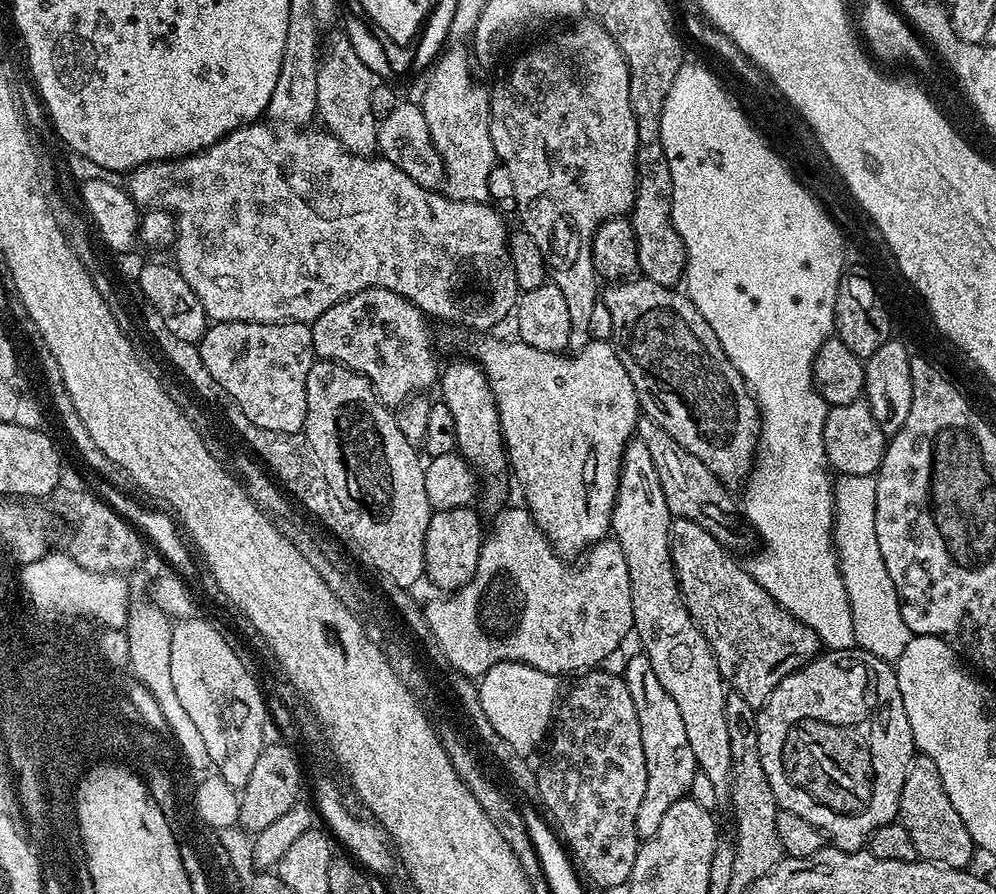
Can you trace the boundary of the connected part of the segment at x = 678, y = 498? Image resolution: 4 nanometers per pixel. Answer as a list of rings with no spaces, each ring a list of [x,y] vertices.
[[[641,415],[636,421],[635,435],[646,442],[646,450],[650,450],[650,458],[656,467],[658,482],[662,484],[662,494],[666,494],[666,506],[672,511],[673,517],[690,522],[698,522],[707,532],[712,533],[717,540],[728,542],[732,532],[728,529],[728,512],[732,502],[724,490],[721,477],[716,476],[694,454],[690,454],[662,426],[658,426],[649,416]]]

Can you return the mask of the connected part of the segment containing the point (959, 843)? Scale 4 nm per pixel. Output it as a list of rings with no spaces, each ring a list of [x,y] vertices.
[[[920,754],[913,759],[902,786],[898,820],[910,833],[919,859],[933,860],[935,864],[951,868],[967,869],[971,865],[968,863],[974,853],[972,835],[966,830],[966,822],[962,822],[958,810],[954,810],[954,802],[950,802],[944,789],[942,774],[938,774],[938,766],[934,766],[929,756]]]

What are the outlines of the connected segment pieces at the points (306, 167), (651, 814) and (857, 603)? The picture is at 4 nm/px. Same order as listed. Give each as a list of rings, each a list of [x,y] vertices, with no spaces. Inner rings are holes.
[[[253,122],[244,125],[243,128],[235,128],[217,144],[211,144],[203,152],[182,156],[175,160],[154,160],[151,164],[143,164],[141,168],[131,173],[130,195],[137,205],[151,206],[153,209],[172,213],[178,229],[178,235],[174,240],[175,267],[179,268],[182,278],[190,282],[190,290],[198,294],[209,321],[238,322],[241,320],[251,324],[311,325],[340,300],[358,294],[360,284],[367,284],[368,287],[386,287],[392,292],[399,292],[409,300],[424,300],[424,296],[432,296],[436,304],[444,304],[444,322],[446,322],[448,319],[448,264],[440,268],[440,264],[432,264],[432,260],[444,260],[444,256],[448,256],[448,240],[456,240],[456,244],[460,244],[460,252],[464,252],[464,248],[472,252],[472,244],[480,244],[480,236],[488,232],[488,228],[480,228],[480,220],[484,220],[484,202],[454,200],[444,194],[436,196],[438,194],[435,191],[428,191],[412,180],[404,180],[402,169],[394,166],[389,160],[356,156],[353,152],[345,152],[339,137],[332,135],[331,132],[310,131],[297,131],[292,126],[273,126],[268,122]],[[424,276],[432,276],[432,284],[424,284]]]
[[[643,654],[632,656],[622,671],[622,679],[626,690],[630,690],[630,698],[634,702],[634,710],[638,714],[638,730],[642,734],[642,754],[646,766],[646,794],[642,794],[642,806],[638,806],[636,819],[637,837],[647,838],[658,834],[658,826],[666,810],[674,806],[674,802],[685,799],[688,792],[698,780],[698,769],[694,750],[690,750],[690,738],[686,738],[686,726],[682,722],[682,714],[674,698],[666,694],[662,682],[654,674],[654,663]]]
[[[840,476],[832,489],[832,503],[832,543],[854,618],[856,644],[878,658],[895,661],[902,650],[906,650],[910,633],[906,622],[902,622],[900,596],[894,582],[890,582],[886,562],[882,562],[882,550],[878,550],[878,538],[874,530],[876,476]]]

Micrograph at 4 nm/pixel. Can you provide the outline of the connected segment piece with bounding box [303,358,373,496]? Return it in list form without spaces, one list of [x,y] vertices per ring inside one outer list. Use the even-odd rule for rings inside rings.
[[[317,359],[308,372],[308,381],[306,382],[308,413],[303,435],[309,446],[313,448],[314,453],[317,454],[324,479],[330,488],[336,488],[336,492],[340,492],[340,496],[348,496],[348,488],[344,488],[344,470],[348,467],[346,452],[344,448],[336,452],[342,446],[342,440],[339,439],[339,424],[344,424],[346,420],[343,406],[348,404],[348,400],[368,400],[368,387],[371,385],[373,384],[367,376],[329,359]]]

